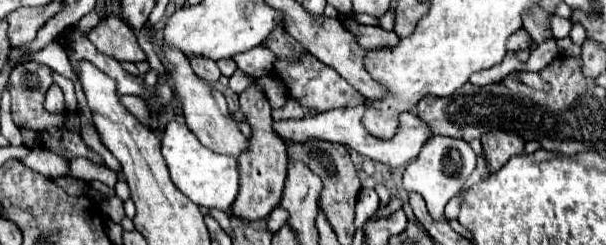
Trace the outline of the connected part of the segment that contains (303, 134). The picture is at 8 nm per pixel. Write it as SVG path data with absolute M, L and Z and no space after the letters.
M361 104L361 106L355 106L355 108L347 108L347 110L319 112L311 118L301 120L301 122L279 120L279 122L275 122L275 132L279 132L285 142L287 142L287 138L291 138L293 142L307 142L307 138L323 138L327 142L339 142L339 144L345 144L345 146L365 154L371 160L379 160L379 162L389 164L389 166L409 164L411 160L415 160L419 156L425 142L429 138L433 138L431 128L421 118L417 118L413 112L405 112L405 114L399 116L399 126L397 126L397 132L391 140L377 138L363 126L363 114L365 112L367 112L367 104Z

